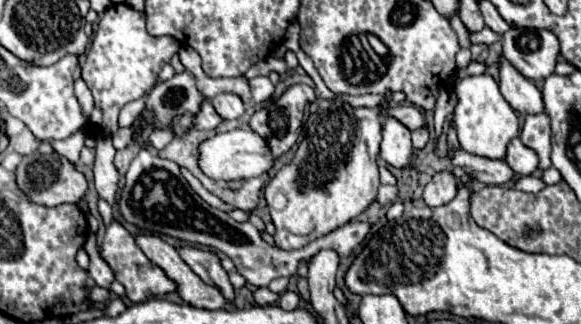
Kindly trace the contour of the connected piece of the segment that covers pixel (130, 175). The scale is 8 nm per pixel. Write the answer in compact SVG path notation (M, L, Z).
M144 148L136 154L136 158L132 160L126 172L126 186L120 194L118 210L128 222L136 224L138 230L158 234L158 236L162 234L174 236L178 240L210 246L224 252L226 256L232 258L232 262L236 264L236 270L256 288L270 286L272 280L282 278L282 276L284 278L296 276L300 262L310 264L310 260L322 250L334 250L340 258L350 258L354 248L364 242L364 238L368 236L372 228L372 222L350 222L344 228L338 228L336 232L330 232L328 236L322 236L296 252L284 252L280 248L266 244L250 220L236 222L226 212L208 206L188 186L188 182L180 174L178 164L164 160L160 156L152 156Z

